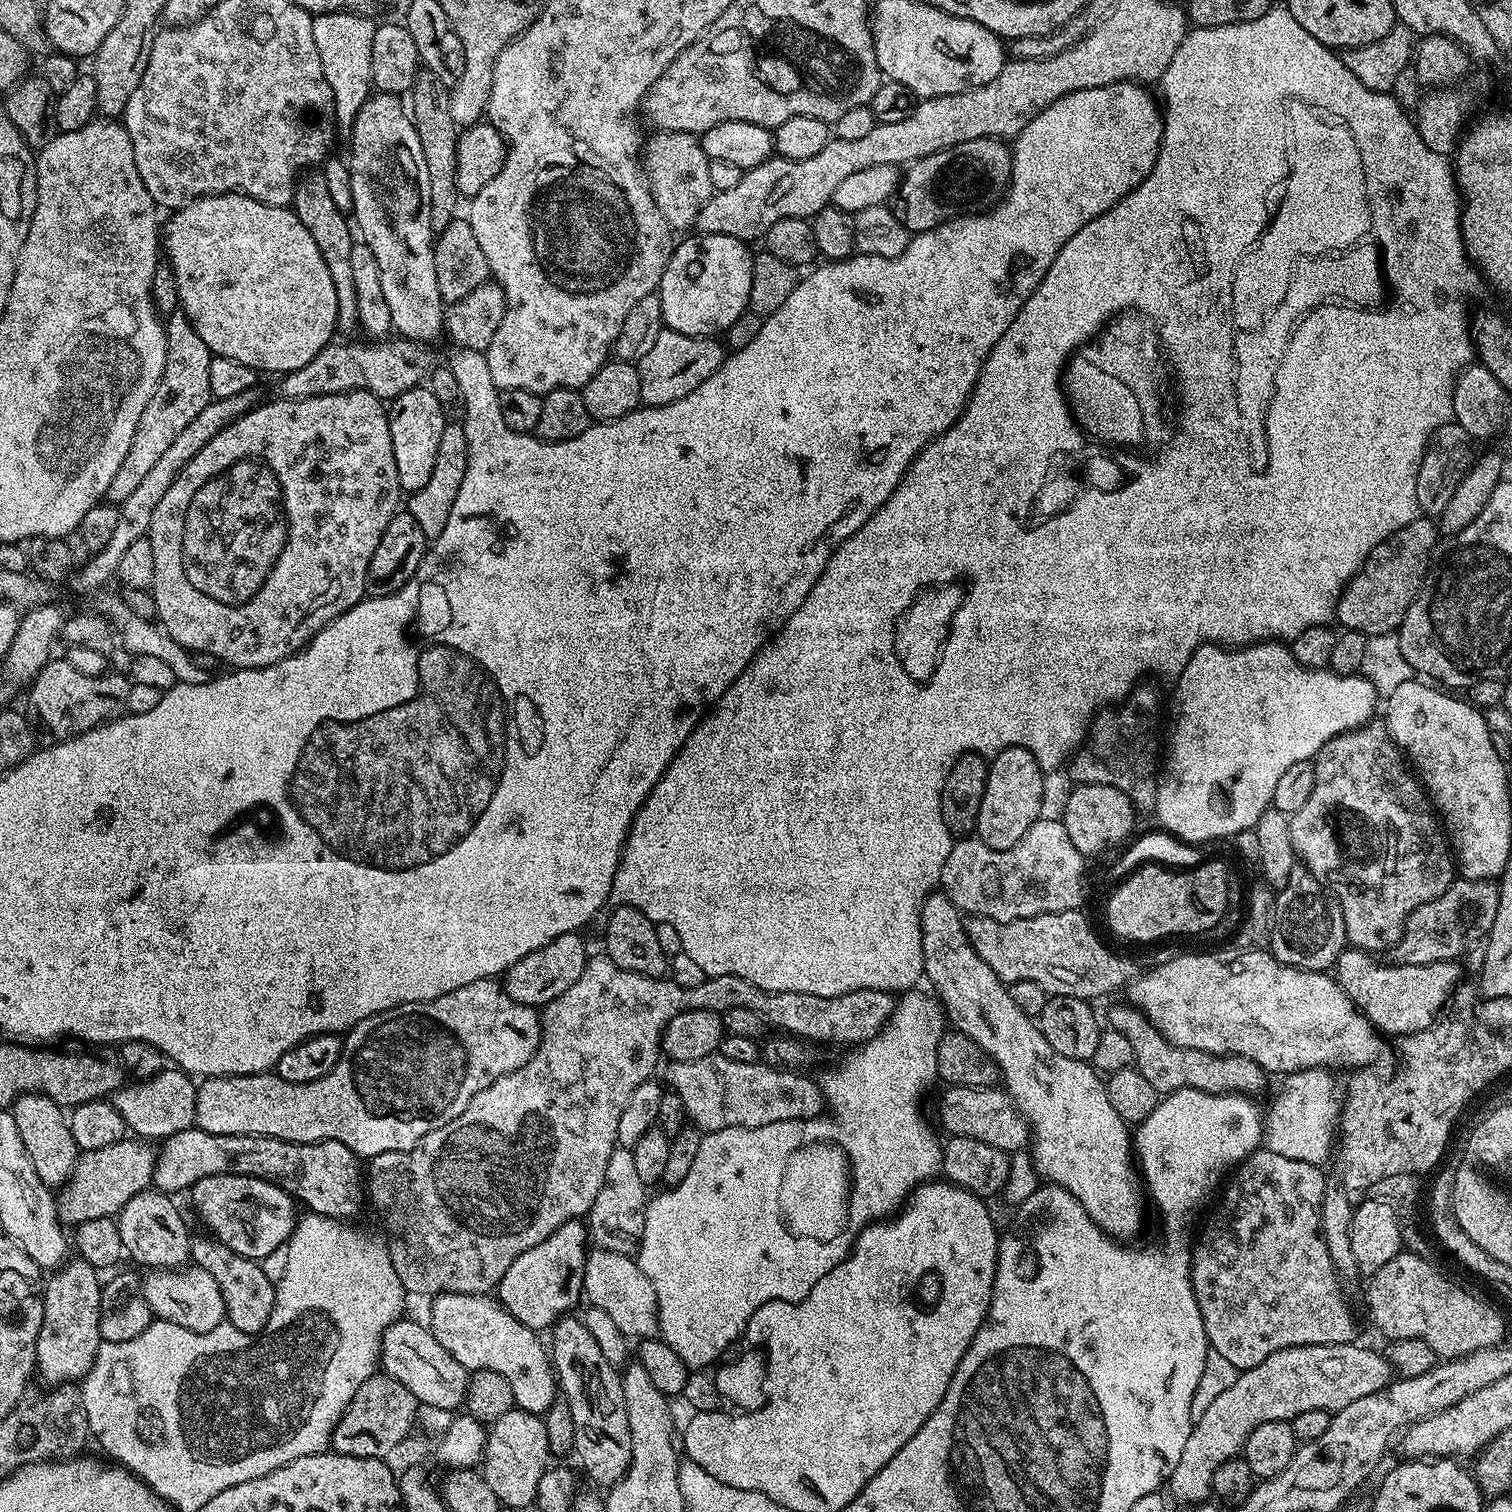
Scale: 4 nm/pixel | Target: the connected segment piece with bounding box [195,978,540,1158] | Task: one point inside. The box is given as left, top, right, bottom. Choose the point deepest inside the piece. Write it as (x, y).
(403, 1073)

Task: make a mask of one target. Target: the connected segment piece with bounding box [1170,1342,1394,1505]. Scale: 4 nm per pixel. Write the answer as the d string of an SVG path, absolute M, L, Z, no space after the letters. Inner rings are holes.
M1360 1342L1294 1346L1270 1354L1266 1362L1243 1369L1234 1386L1229 1386L1206 1409L1206 1414L1193 1423L1182 1458L1172 1471L1171 1499L1180 1500L1181 1505L1205 1503L1213 1495L1214 1470L1222 1462L1235 1460L1243 1453L1246 1438L1254 1434L1254 1426L1279 1420L1291 1422L1298 1414L1307 1412L1334 1414L1350 1406L1350 1402L1382 1390L1393 1376L1388 1359L1379 1351L1363 1348Z

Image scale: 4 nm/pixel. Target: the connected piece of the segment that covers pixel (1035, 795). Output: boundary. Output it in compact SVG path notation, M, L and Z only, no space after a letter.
M1007 748L991 757L986 778L986 794L982 794L982 806L978 810L978 822L975 835L986 846L994 850L1010 850L1034 826L1036 820L1041 819L1044 808L1044 779L1046 773L1038 766L1034 754L1025 748Z

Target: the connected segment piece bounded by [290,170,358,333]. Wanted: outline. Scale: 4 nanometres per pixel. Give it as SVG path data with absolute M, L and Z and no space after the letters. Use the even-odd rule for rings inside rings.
M312 170L297 179L290 207L295 212L298 222L302 222L306 230L310 230L310 238L314 238L314 243L318 245L318 254L322 254L322 262L326 262L326 270L330 270L330 278L334 282L334 294L337 295L336 323L339 331L341 333L354 331L358 328L358 302L354 294L354 277L350 267L354 228L346 213L338 210L338 206L334 206L323 171Z

